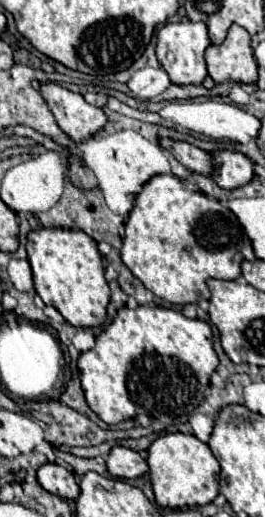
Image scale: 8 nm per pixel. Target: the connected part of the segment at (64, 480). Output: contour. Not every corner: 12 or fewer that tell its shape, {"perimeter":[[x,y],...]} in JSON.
{"perimeter":[[60,465],[38,469],[38,483],[52,495],[76,499],[76,475]]}

